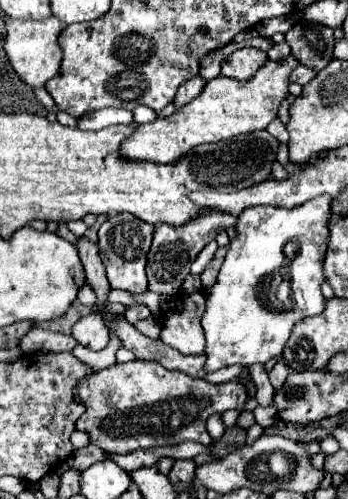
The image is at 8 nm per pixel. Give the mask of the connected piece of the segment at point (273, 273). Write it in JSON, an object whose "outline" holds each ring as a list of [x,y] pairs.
{"outline":[[[315,197],[295,209],[271,209],[271,205],[257,205],[239,213],[235,225],[237,235],[227,247],[217,281],[203,291],[205,313],[201,323],[207,337],[207,373],[235,363],[251,367],[255,363],[267,363],[273,357],[281,357],[293,325],[305,317],[323,313],[325,297],[321,293],[321,285],[325,281],[323,257],[329,241],[329,215],[331,197]]]}

